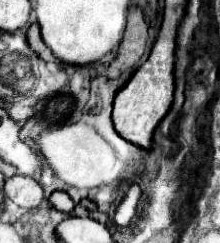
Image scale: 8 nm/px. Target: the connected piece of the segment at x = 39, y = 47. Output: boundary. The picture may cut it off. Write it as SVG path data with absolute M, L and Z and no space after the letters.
M32 24L27 31L27 41L31 49L36 52L40 58L46 62L57 62L51 50L45 45L42 40L40 28L37 24Z

